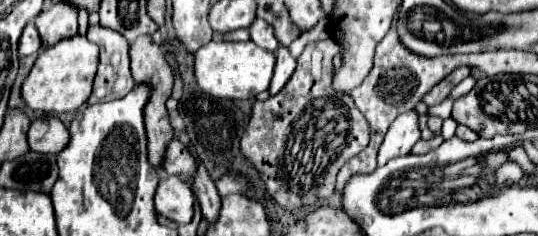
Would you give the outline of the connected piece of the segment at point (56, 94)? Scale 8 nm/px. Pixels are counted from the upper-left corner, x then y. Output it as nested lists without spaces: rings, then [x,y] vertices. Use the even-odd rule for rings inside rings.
[[[76,34],[72,38],[60,40],[58,44],[54,44],[52,48],[44,50],[38,56],[30,76],[22,86],[22,98],[26,106],[32,110],[42,110],[48,114],[74,112],[82,104],[86,104],[90,96],[96,68],[98,68],[98,48],[86,36]]]

